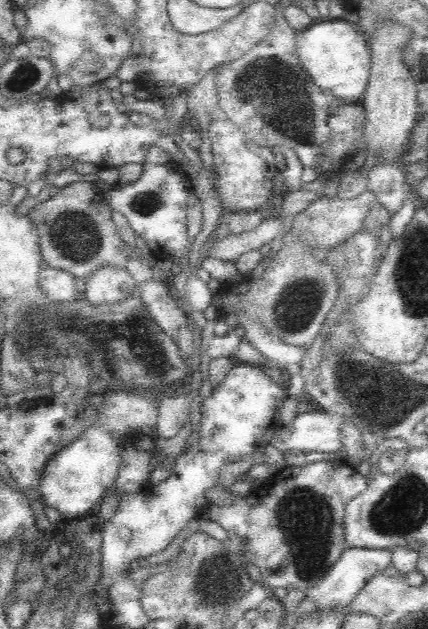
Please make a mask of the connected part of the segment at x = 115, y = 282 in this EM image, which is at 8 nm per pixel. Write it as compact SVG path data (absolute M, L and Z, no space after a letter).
M103 265L82 282L82 291L91 304L110 304L135 292L136 286L125 268Z

